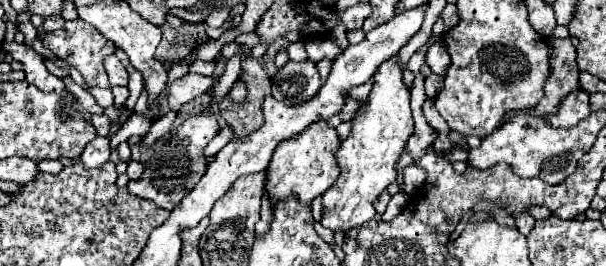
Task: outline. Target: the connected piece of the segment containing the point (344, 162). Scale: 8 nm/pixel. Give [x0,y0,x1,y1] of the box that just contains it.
[321,58,413,234]

